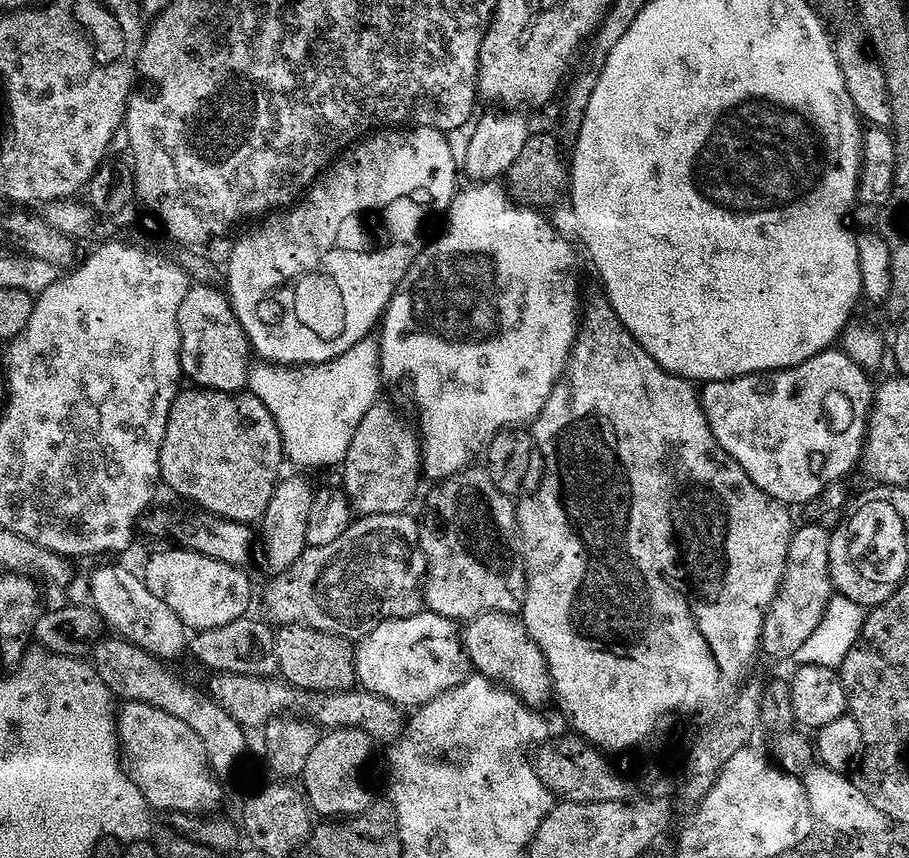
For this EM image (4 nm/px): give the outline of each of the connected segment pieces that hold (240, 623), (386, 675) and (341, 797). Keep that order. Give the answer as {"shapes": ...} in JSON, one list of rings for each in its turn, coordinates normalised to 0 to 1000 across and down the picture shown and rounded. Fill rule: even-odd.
{"shapes":[[[[265,720],[243,732],[227,732],[210,742],[209,760],[217,765],[238,786],[256,788],[281,788],[296,790],[306,783],[306,762],[304,761],[304,738],[289,721],[273,723]]],[[[463,711],[454,718],[437,718],[414,727],[399,742],[400,751],[393,749],[389,755],[392,767],[392,791],[395,801],[403,807],[410,807],[432,816],[441,823],[461,823],[491,804],[504,800],[517,787],[517,770],[510,758],[507,738],[502,737],[503,728],[492,718],[483,718],[481,713]]],[[[393,847],[363,848],[349,861],[332,901],[332,923],[347,950],[349,946],[352,953],[384,953],[404,944],[407,925],[400,915],[400,894],[409,881],[409,869],[410,860]]]]}

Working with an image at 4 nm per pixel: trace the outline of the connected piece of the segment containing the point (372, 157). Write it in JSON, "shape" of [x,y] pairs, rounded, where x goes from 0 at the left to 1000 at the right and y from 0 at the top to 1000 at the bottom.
{"shape":[[[461,147],[454,148],[452,152],[422,153],[417,156],[402,157],[395,166],[388,167],[375,181],[380,181],[375,186],[370,184],[364,188],[360,199],[338,220],[337,227],[329,237],[316,245],[304,245],[292,251],[285,258],[287,261],[283,266],[275,267],[264,281],[261,279],[256,283],[255,295],[251,298],[249,309],[249,331],[251,326],[249,344],[255,355],[255,365],[260,367],[270,392],[273,394],[276,409],[278,411],[284,410],[288,414],[285,416],[288,416],[292,421],[311,422],[317,427],[352,424],[355,420],[365,420],[366,416],[374,415],[387,401],[402,395],[402,392],[406,388],[404,386],[409,380],[411,382],[415,379],[416,372],[422,360],[426,359],[427,348],[436,339],[436,332],[449,318],[449,311],[453,309],[454,303],[459,302],[460,290],[463,288],[462,260],[474,249],[475,242],[480,247],[487,248],[493,239],[497,237],[497,230],[504,219],[504,216],[502,216],[504,192],[495,182],[495,172],[492,169],[490,155],[484,154],[481,149],[464,149]]]}

